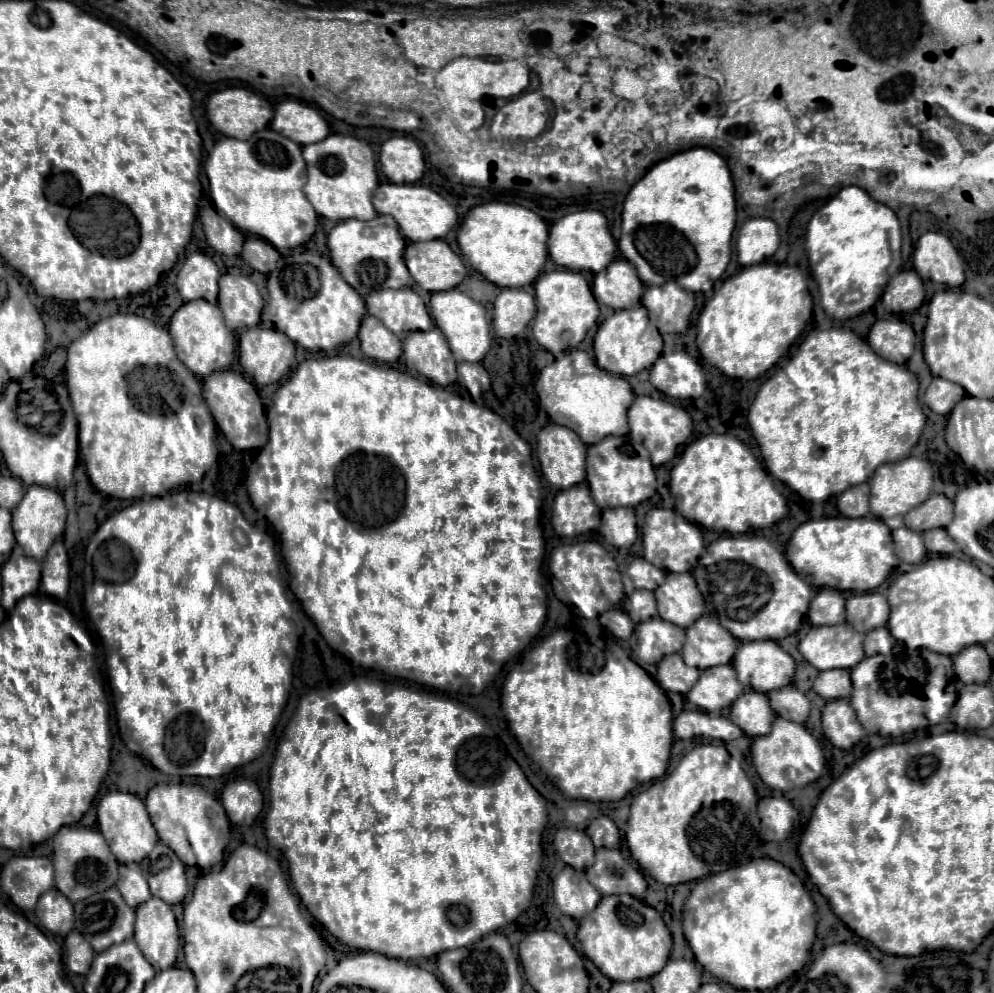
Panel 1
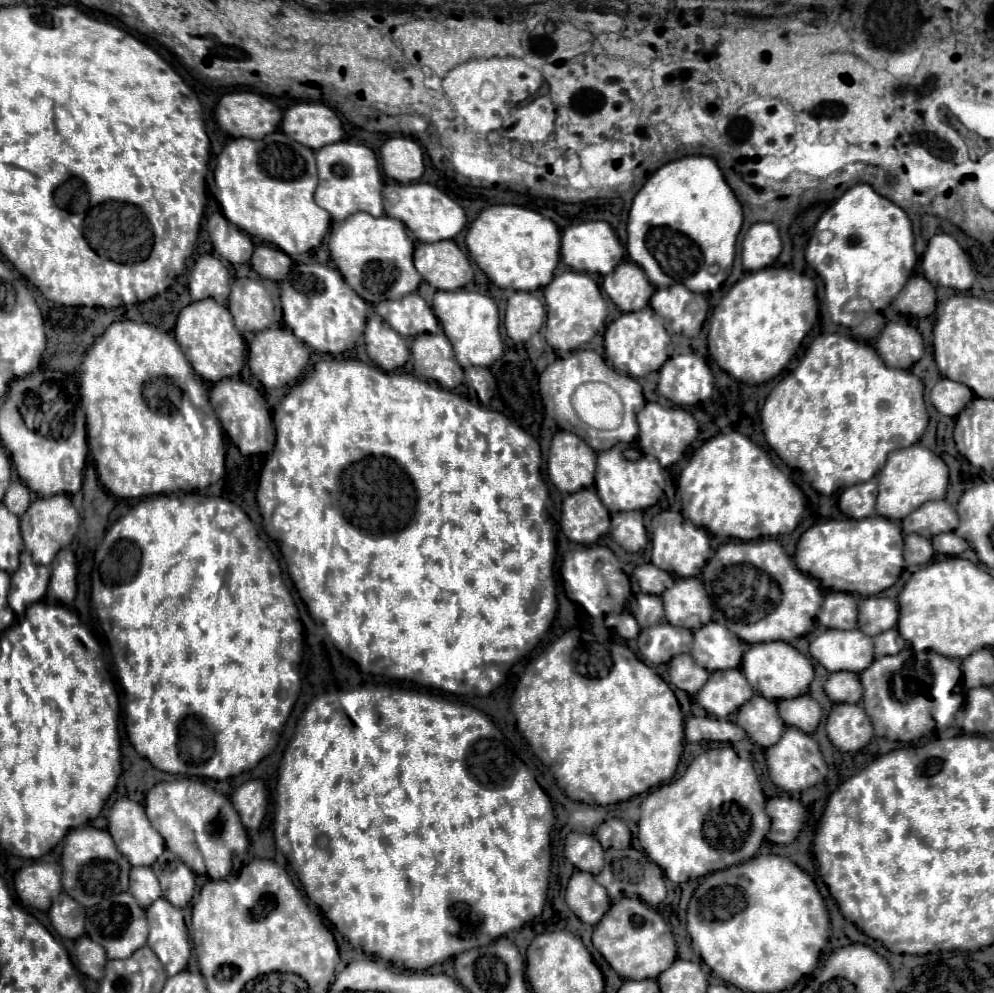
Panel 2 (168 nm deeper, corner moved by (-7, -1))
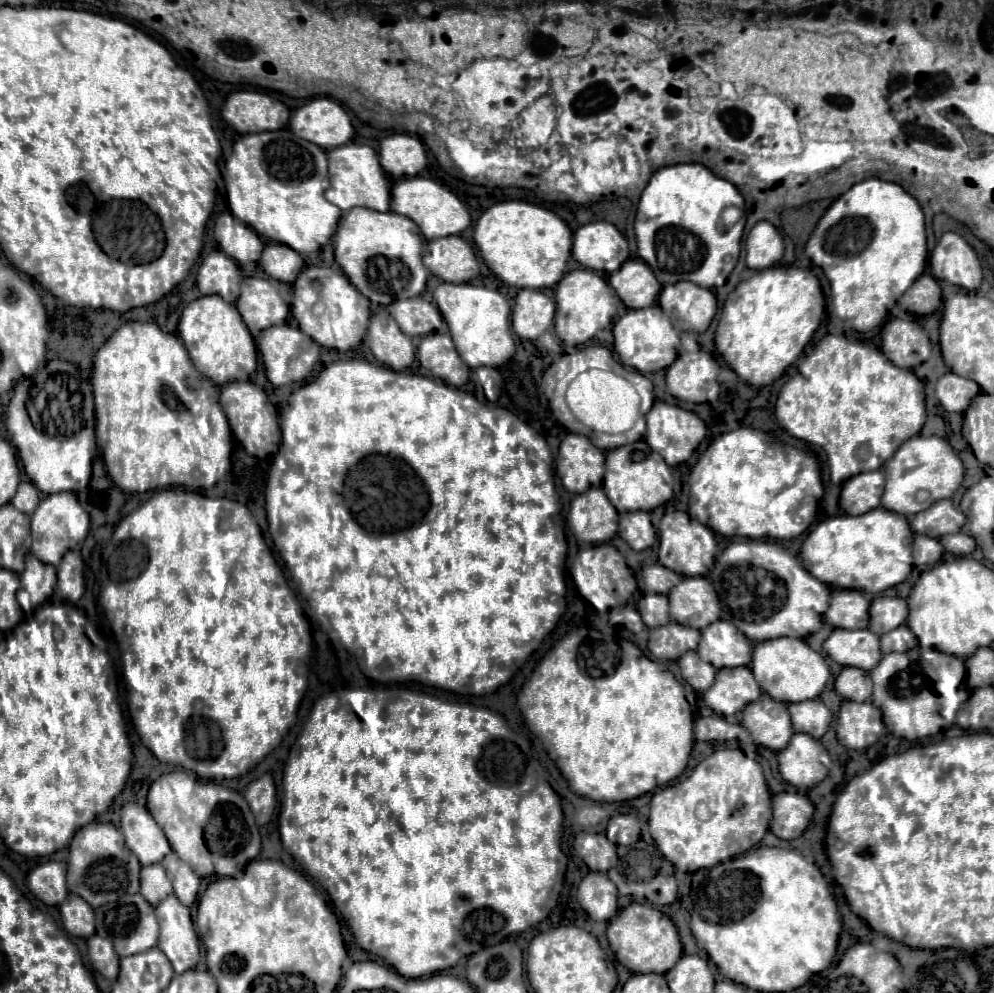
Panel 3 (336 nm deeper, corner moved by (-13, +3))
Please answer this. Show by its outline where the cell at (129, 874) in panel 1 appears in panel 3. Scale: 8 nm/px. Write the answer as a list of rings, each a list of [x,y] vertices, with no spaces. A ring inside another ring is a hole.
[[[151,864],[141,870],[141,896],[145,896],[149,904],[157,906],[171,892],[173,892],[171,880],[167,878],[161,864]]]

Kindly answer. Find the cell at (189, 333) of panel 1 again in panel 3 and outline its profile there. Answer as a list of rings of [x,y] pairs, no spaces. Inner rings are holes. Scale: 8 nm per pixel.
[[[201,296],[185,306],[177,334],[183,340],[195,368],[217,386],[235,380],[247,380],[257,368],[257,348],[237,308],[221,296]]]

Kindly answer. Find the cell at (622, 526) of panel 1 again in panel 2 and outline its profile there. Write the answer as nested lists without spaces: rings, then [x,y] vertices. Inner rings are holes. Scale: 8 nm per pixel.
[[[619,512],[611,516],[611,538],[627,552],[637,552],[647,544],[643,512]]]

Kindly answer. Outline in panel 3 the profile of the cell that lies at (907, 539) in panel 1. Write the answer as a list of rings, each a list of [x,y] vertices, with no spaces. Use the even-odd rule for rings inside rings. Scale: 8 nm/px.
[[[915,536],[913,544],[913,564],[915,566],[933,566],[941,562],[943,548],[937,538],[931,536]]]

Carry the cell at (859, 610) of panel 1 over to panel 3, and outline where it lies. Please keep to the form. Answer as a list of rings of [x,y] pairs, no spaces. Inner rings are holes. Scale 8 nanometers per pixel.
[[[879,596],[871,602],[869,614],[869,628],[877,634],[885,634],[907,622],[907,602],[903,598]]]

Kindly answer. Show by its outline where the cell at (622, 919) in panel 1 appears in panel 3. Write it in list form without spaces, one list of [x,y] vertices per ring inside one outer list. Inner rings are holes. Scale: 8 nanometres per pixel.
[[[633,902],[627,908],[623,908],[609,922],[607,938],[613,952],[617,954],[617,960],[631,972],[665,974],[681,958],[681,942],[679,942],[675,924],[669,920],[669,916],[665,916],[661,910],[649,904]]]

